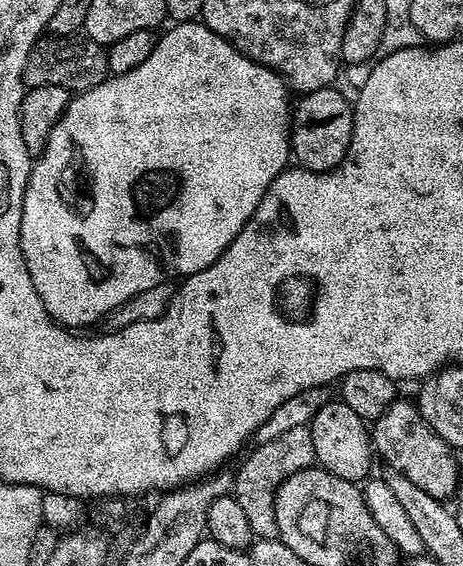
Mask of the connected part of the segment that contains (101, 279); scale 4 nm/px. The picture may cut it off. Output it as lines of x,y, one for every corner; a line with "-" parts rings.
204,22
173,23
170,28
170,31
165,36
162,34
158,38
155,49
151,49
151,57
147,57
147,61
143,61
143,65
131,69
131,73
109,75
101,84
74,94
70,98
67,109
59,117
55,129
51,129
51,137
47,137
47,145
41,150
41,154
36,156
33,164
33,172
29,175
27,189
23,197
23,221
21,222
21,248
23,249
23,257
27,261
27,273
31,273
31,281
35,285
35,293
39,293
39,301
43,301
43,305
54,323
60,323
66,329
89,327
92,323
99,322
100,319
102,322
115,309
119,309
119,305
123,305
123,301
131,301
131,297
135,297
135,293
144,293
146,289
151,289
154,285
173,281
178,277
194,275
203,269
207,269
207,265
214,263
227,249
227,245
231,245
231,241
235,241
235,237
241,232
243,225
247,225
247,221
253,216
255,209
259,209
259,201
263,201
263,193
267,193
267,189
272,185
273,179
279,177
279,173
283,173
290,166
291,148
289,146
289,132
291,130
291,99
289,103
290,92
287,90
285,80
271,68
264,67
262,63
251,61
251,57
247,57
239,48
228,43
223,37
219,37
219,33
215,33
210,27
205,26

